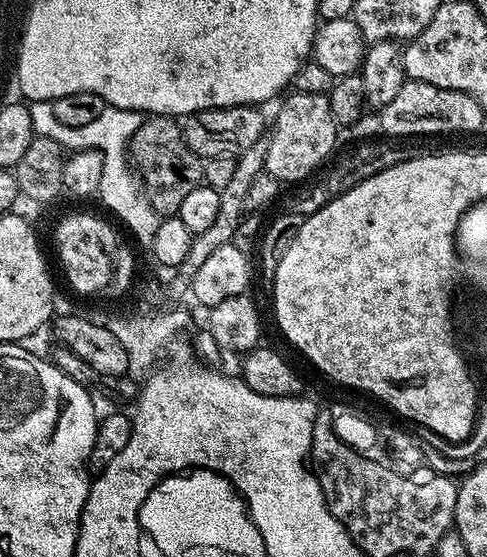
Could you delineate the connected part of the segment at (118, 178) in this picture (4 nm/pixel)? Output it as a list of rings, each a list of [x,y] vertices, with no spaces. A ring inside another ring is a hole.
[[[29,102],[31,124],[34,135],[38,138],[50,138],[65,147],[66,151],[98,150],[103,156],[103,180],[99,191],[100,197],[130,198],[139,204],[145,202],[145,192],[141,179],[137,177],[127,153],[129,138],[135,136],[139,124],[143,121],[142,115],[136,110],[120,110],[110,106],[103,111],[92,124],[83,124],[83,128],[71,128],[55,116],[52,102]]]

